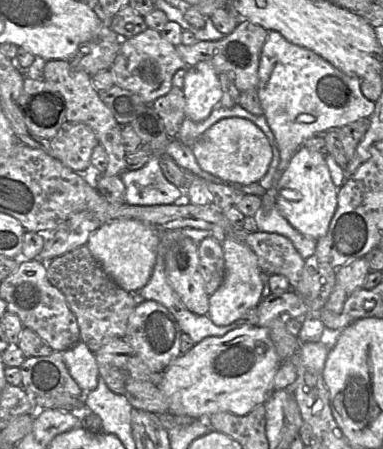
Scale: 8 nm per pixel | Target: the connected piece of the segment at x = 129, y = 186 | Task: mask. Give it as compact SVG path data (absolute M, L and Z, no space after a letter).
M153 156L142 168L120 175L125 184L125 201L130 205L174 204L185 193L164 175L160 157Z

